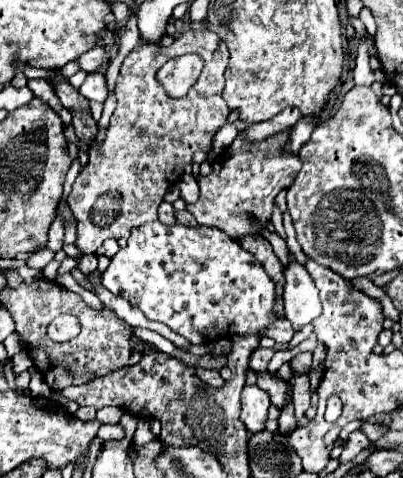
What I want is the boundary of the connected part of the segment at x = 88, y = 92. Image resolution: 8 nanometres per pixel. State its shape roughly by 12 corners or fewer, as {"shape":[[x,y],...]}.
{"shape":[[104,74],[86,76],[80,94],[104,104],[108,96]]}

